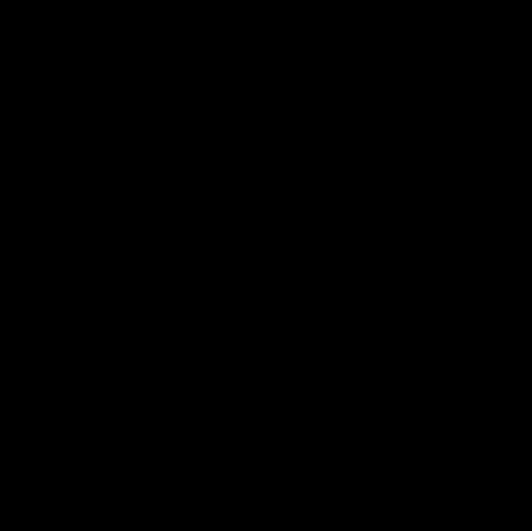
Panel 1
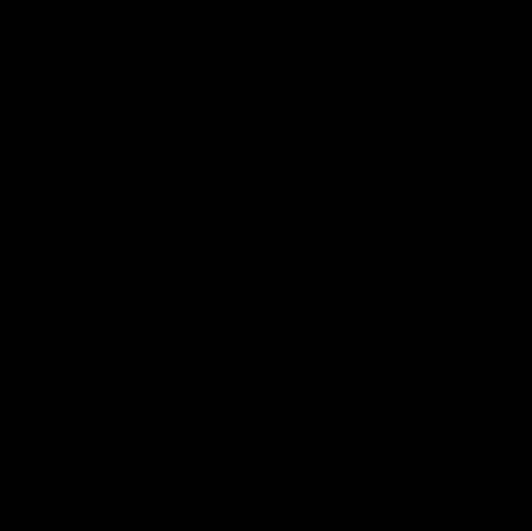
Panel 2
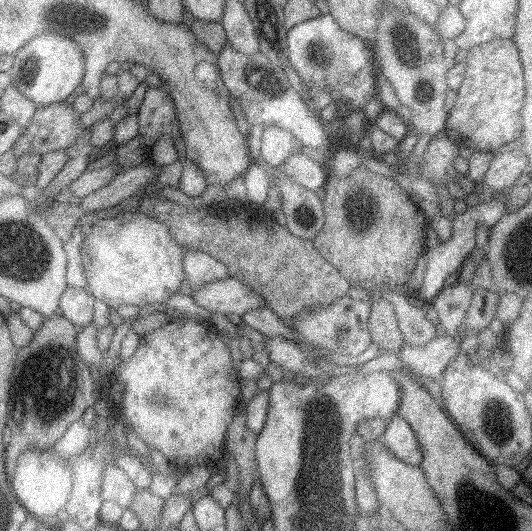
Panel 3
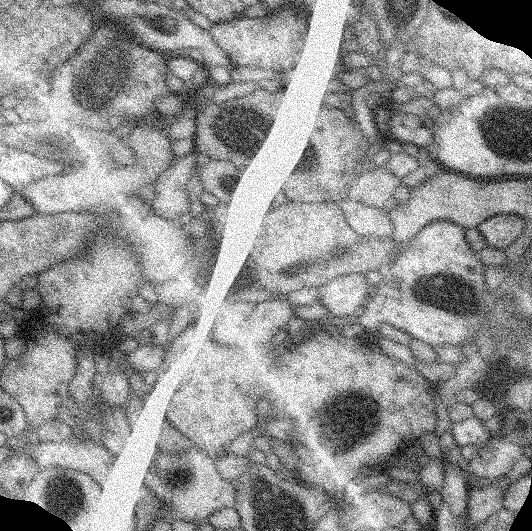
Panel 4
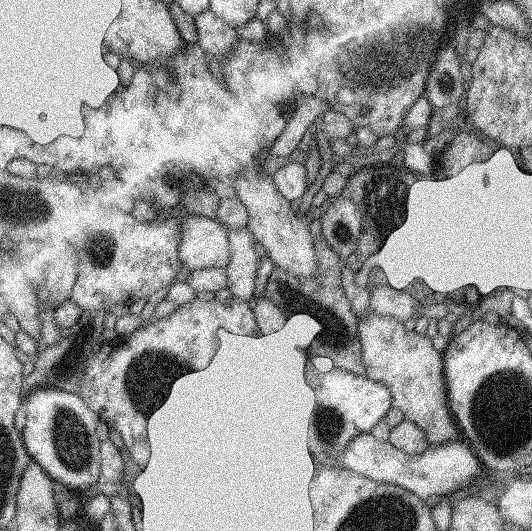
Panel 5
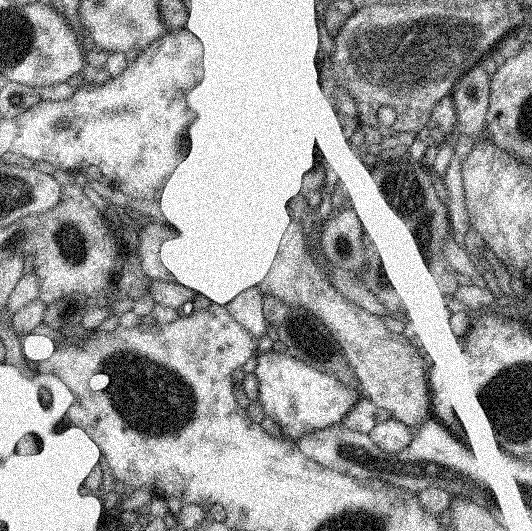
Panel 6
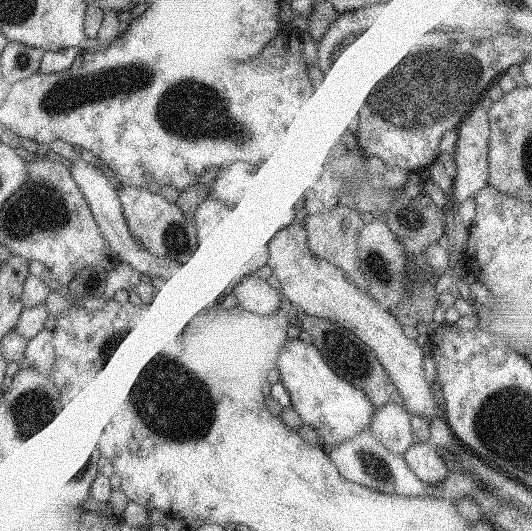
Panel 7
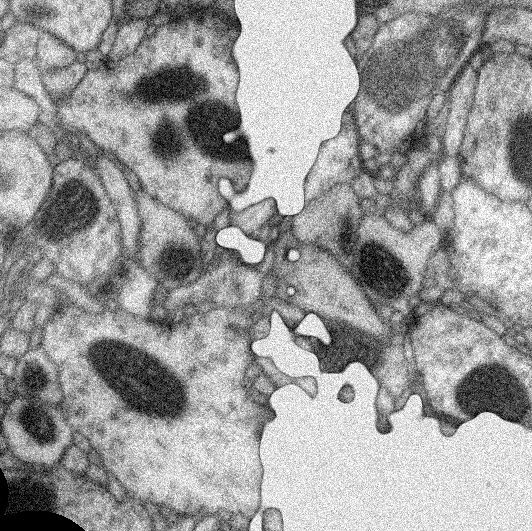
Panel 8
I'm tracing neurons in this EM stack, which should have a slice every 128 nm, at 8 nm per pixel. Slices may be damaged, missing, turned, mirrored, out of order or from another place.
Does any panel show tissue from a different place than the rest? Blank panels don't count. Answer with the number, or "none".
none

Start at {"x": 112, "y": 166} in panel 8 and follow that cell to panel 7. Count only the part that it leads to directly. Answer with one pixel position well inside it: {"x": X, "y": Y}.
{"x": 105, "y": 204}

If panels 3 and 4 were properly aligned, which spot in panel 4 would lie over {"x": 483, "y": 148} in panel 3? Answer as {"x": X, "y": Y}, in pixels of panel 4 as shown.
{"x": 252, "y": 1}

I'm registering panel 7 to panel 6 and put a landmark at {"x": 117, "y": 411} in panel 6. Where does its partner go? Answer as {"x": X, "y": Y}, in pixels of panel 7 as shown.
{"x": 140, "y": 422}

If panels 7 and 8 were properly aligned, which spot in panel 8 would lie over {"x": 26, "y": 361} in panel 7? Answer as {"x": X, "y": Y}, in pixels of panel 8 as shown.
{"x": 23, "y": 371}

